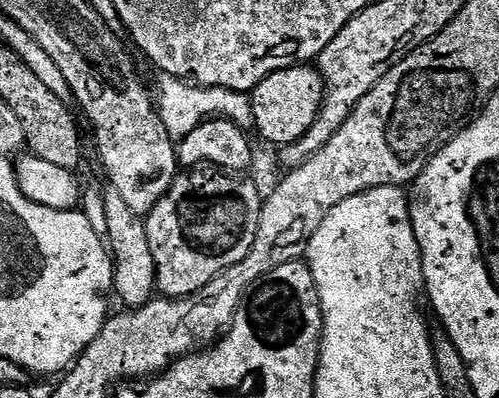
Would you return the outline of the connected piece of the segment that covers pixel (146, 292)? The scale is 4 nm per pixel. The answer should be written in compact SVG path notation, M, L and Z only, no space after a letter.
M108 189L103 198L103 222L107 225L105 230L105 242L109 247L115 281L113 283L114 297L119 297L124 307L134 308L144 306L146 302L156 297L155 285L155 261L153 251L149 248L149 236L147 235L146 221L115 190Z

